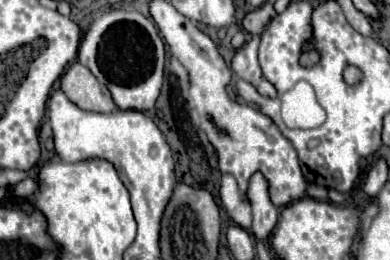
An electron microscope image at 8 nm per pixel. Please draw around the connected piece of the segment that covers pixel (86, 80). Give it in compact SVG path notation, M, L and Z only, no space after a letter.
M74 61L70 69L64 73L62 91L80 109L96 113L112 113L116 109L110 91L104 85L100 85L100 81L96 81L92 71L80 65L78 61Z

